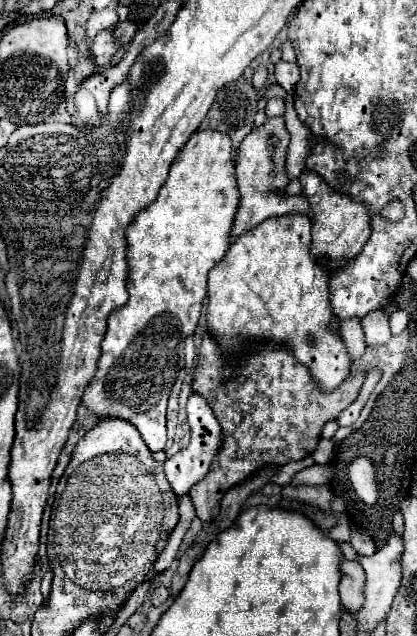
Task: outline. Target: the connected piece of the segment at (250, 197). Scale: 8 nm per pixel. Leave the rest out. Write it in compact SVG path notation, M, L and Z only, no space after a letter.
M273 117L267 119L261 127L253 129L245 141L241 143L241 149L237 153L235 159L235 177L237 177L237 185L239 185L239 207L237 207L237 215L233 221L233 231L231 237L239 237L245 231L257 227L259 223L263 223L269 217L279 217L285 213L309 213L309 207L305 203L303 197L287 197L283 187L289 183L287 175L285 175L285 153L287 153L287 145L289 145L289 131L285 127L285 119Z

